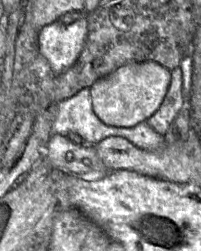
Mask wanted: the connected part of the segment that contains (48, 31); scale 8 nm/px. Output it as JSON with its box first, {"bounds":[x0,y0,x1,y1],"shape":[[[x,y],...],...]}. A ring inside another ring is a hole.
{"bounds":[39,17,88,74],"shape":[[[82,17],[72,23],[63,24],[56,20],[44,25],[39,31],[39,52],[48,61],[52,71],[60,74],[70,68],[79,57],[88,34],[86,17]]]}

